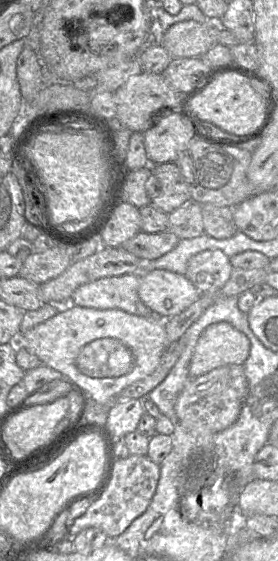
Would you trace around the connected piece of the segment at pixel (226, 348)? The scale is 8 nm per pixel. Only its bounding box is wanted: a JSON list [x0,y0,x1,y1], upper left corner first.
[189,322,250,378]

